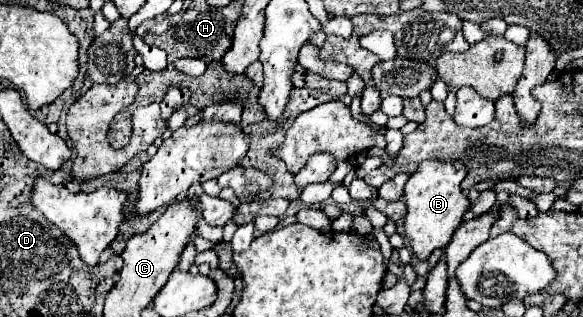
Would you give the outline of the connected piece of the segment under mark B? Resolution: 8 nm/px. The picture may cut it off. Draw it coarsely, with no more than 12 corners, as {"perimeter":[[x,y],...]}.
{"perimeter":[[425,160],[405,184],[405,236],[427,260],[471,208],[463,162]]}

